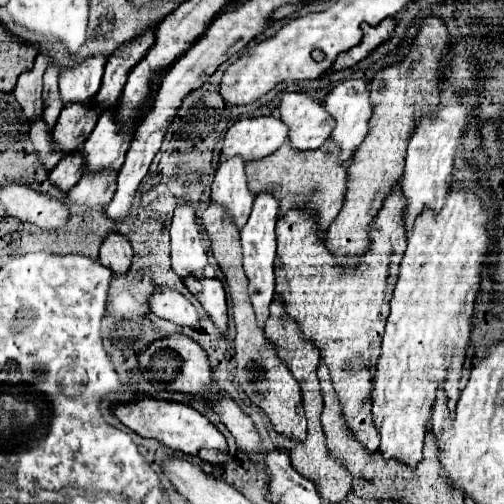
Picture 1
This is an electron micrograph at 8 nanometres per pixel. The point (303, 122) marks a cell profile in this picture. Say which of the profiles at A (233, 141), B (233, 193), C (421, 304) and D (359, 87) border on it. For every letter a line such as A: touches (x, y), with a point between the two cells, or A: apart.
A: touches (285, 125)
B: apart
C: apart
D: touches (330, 118)

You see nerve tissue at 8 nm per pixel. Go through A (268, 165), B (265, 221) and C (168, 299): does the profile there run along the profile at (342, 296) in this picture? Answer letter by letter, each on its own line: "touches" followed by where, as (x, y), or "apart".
A: touches (311, 217)
B: touches (275, 256)
C: apart

